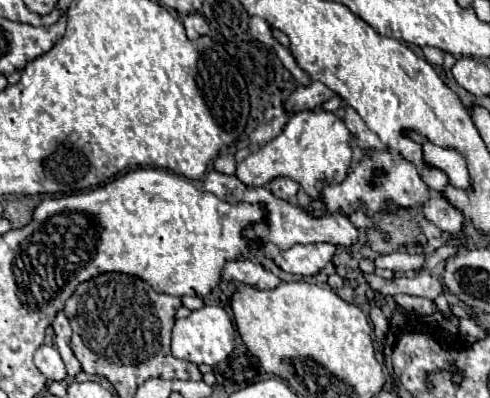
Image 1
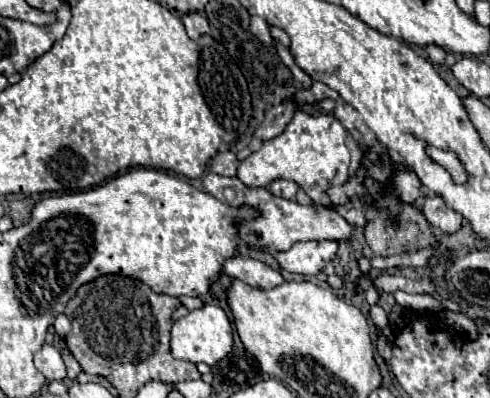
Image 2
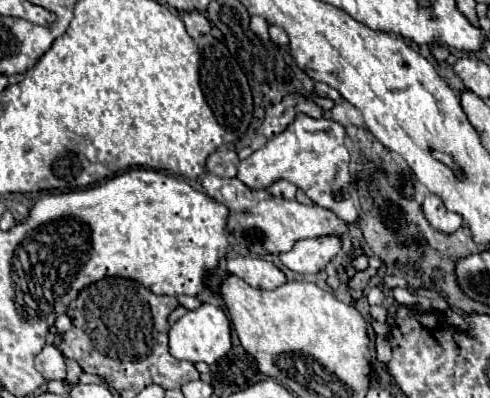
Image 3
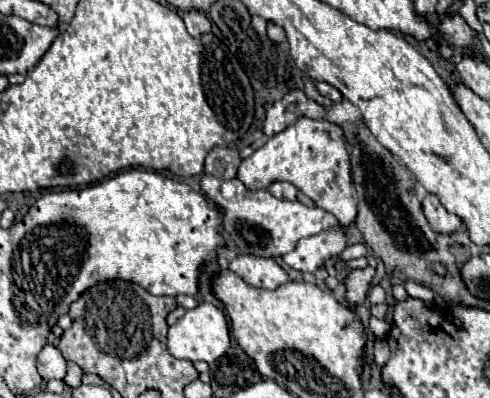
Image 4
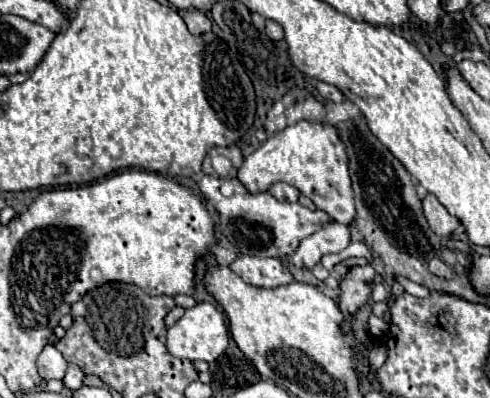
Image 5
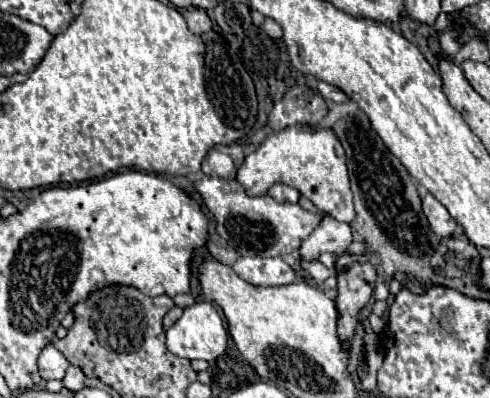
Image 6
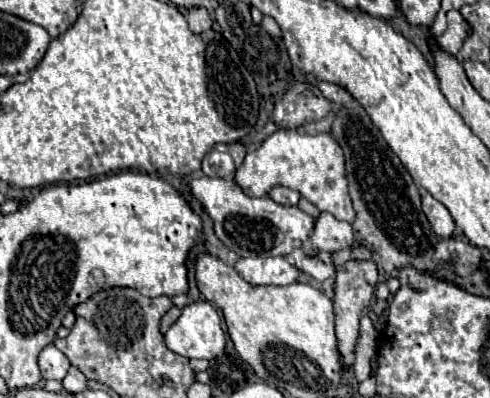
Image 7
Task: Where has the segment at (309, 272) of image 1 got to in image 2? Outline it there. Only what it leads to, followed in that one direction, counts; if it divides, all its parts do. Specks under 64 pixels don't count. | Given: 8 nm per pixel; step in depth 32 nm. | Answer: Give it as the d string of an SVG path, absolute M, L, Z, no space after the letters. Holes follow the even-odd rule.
M308 240L296 242L290 250L267 250L282 268L296 274L318 274L338 252L338 240Z

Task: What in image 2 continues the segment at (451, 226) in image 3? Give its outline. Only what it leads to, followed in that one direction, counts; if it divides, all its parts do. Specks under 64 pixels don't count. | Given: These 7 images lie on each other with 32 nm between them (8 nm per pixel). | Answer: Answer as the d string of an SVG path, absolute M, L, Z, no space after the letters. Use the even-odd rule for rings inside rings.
M428 194L426 200L424 200L424 206L422 206L422 212L426 216L426 220L434 226L434 228L440 228L442 232L446 234L454 234L460 230L462 226L462 216L454 210L450 210L444 200L436 194Z

